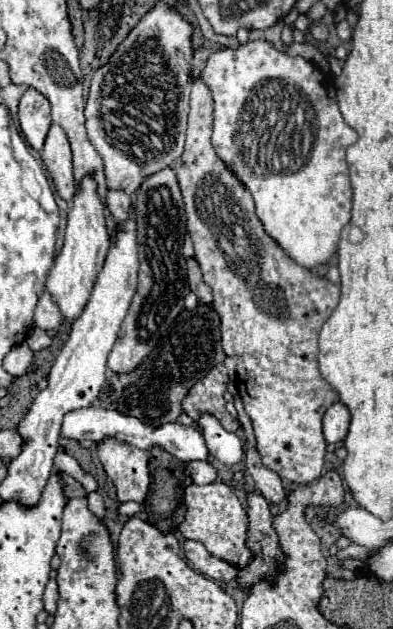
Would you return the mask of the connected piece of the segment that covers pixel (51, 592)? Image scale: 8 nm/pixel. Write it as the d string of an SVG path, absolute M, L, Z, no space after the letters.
M51 579L51 581L47 583L45 595L43 595L43 603L45 603L45 609L47 609L47 613L55 613L55 609L57 609L57 599L59 599L57 581L55 581L55 579Z

